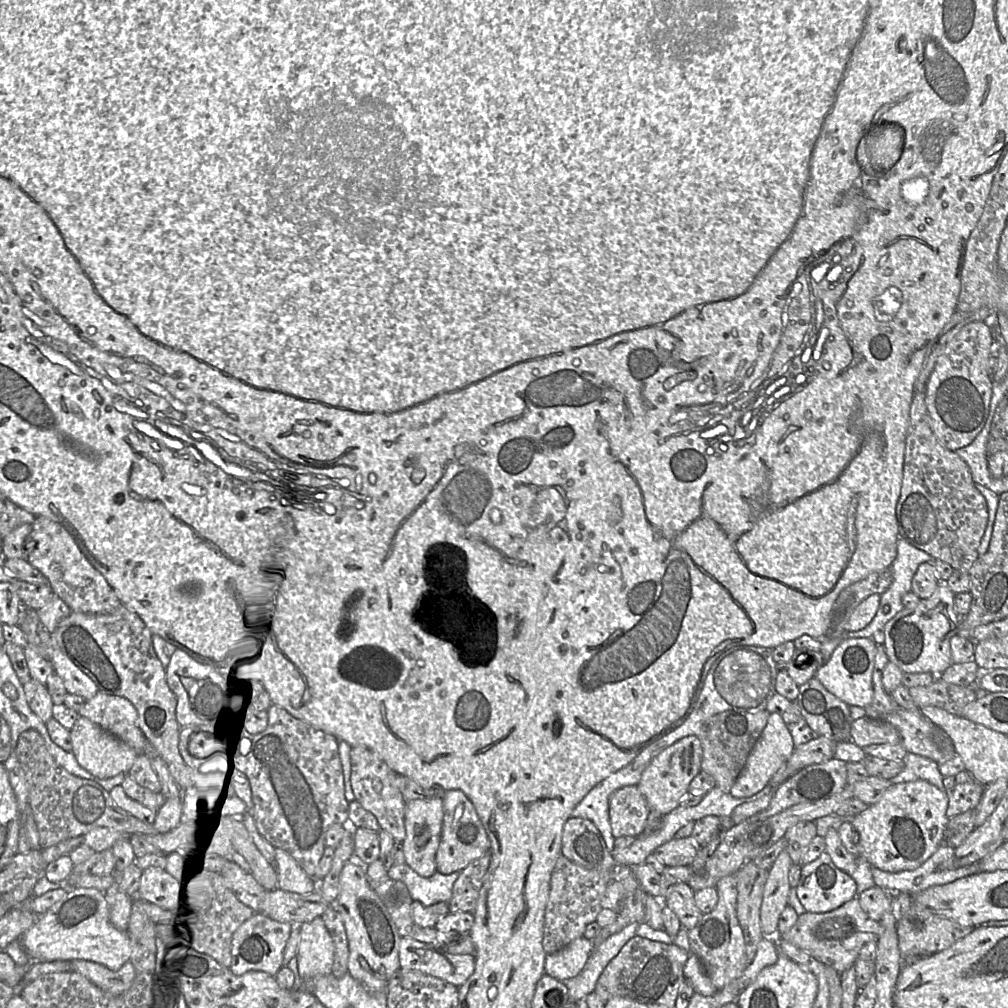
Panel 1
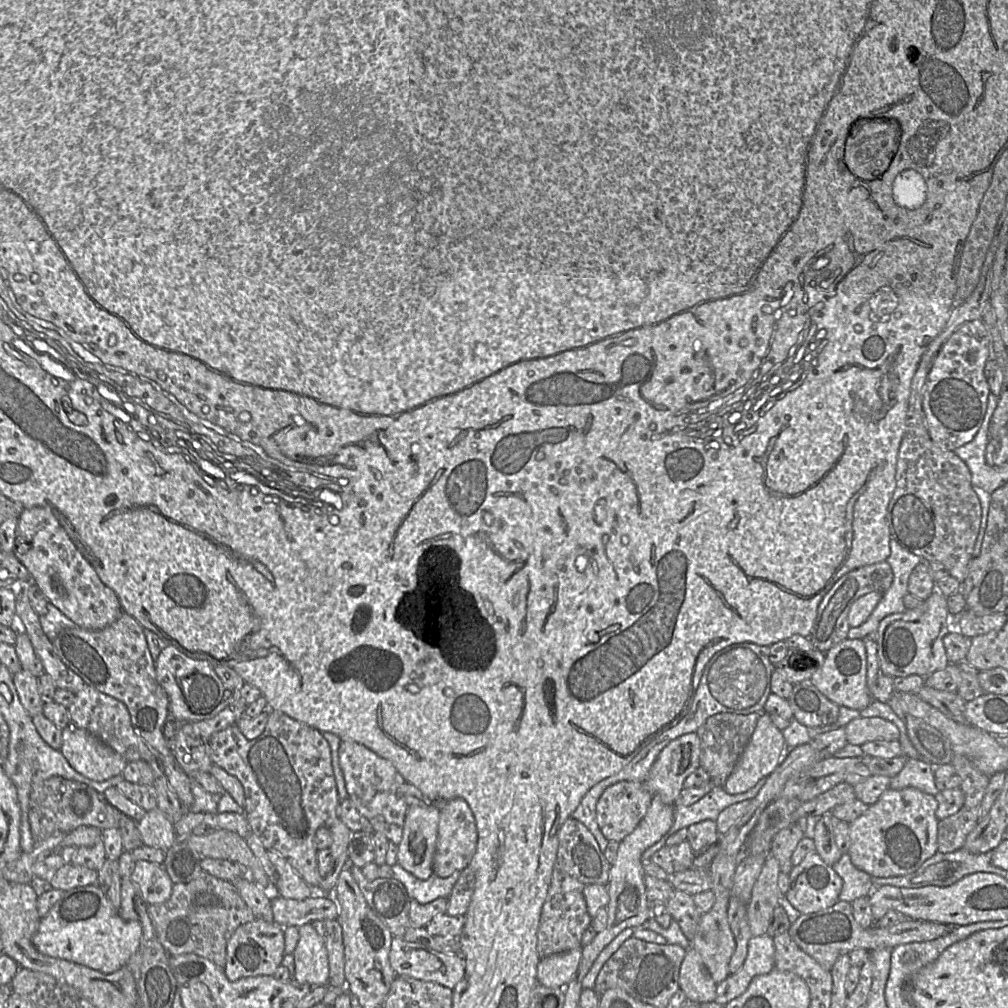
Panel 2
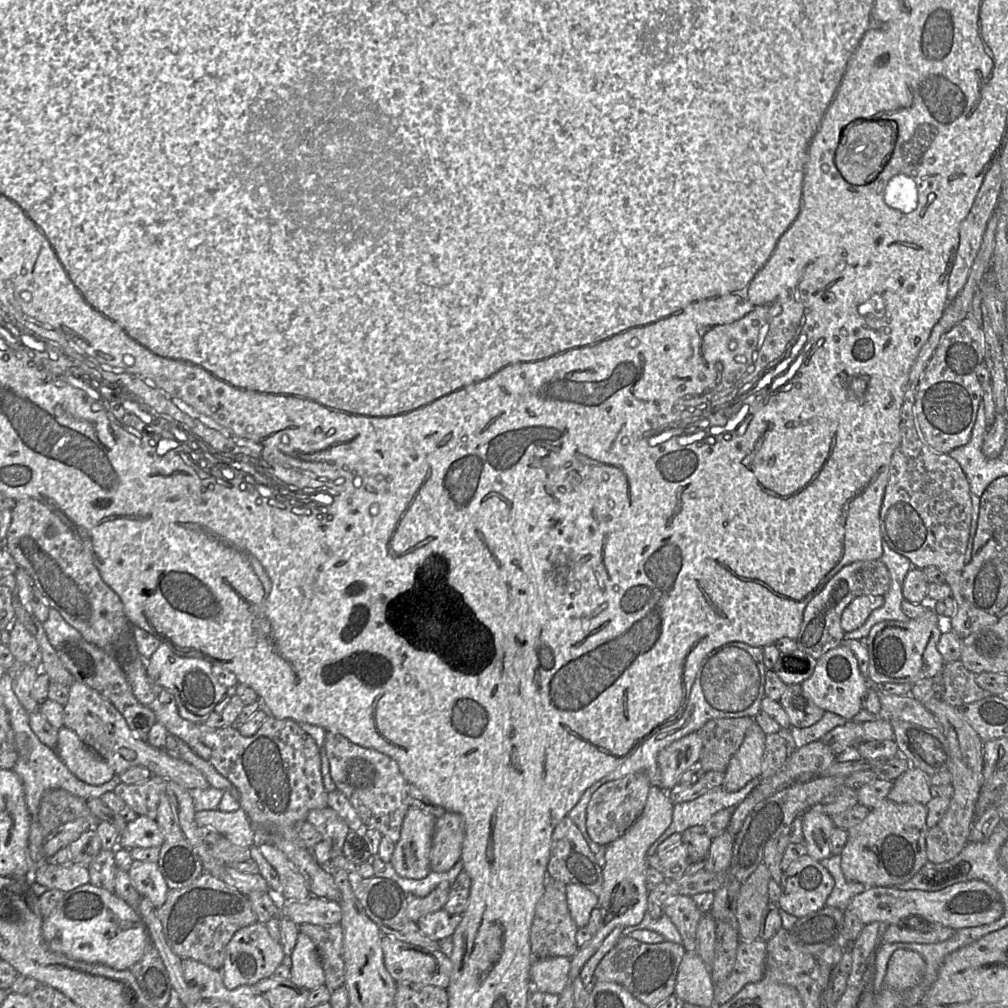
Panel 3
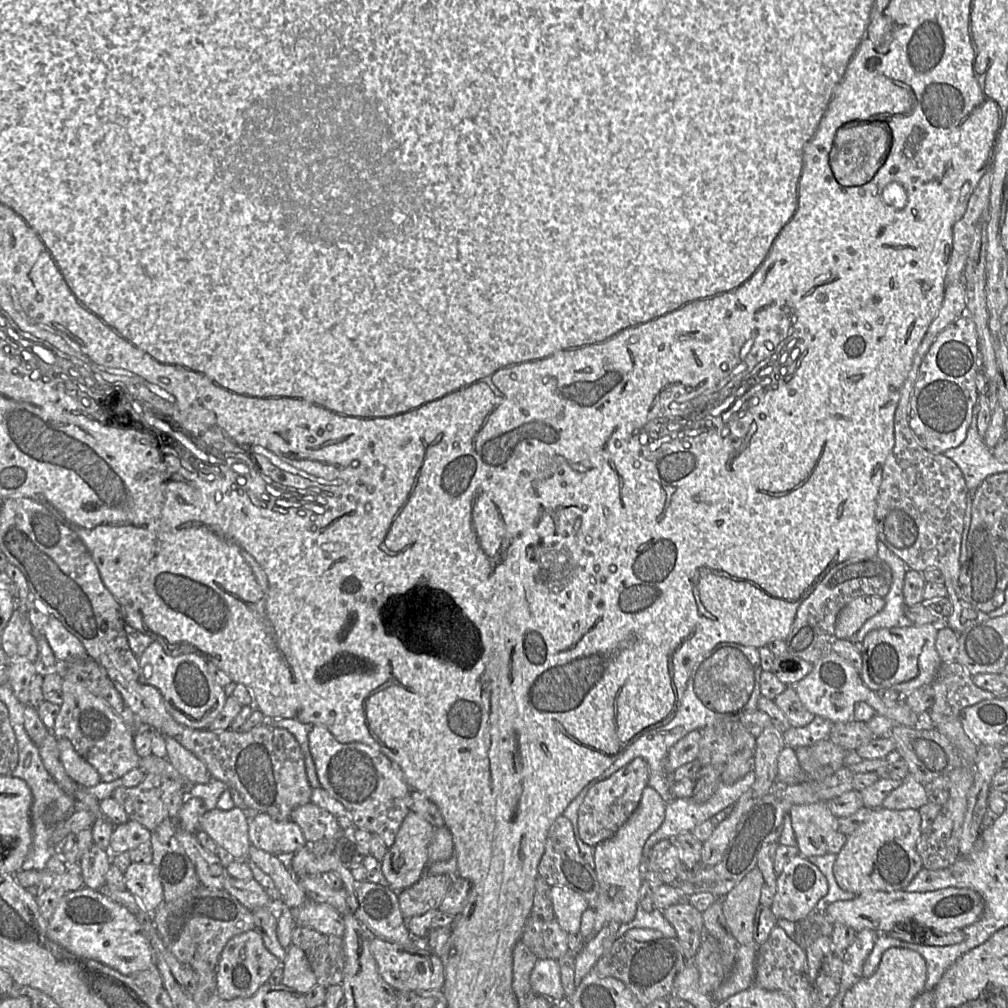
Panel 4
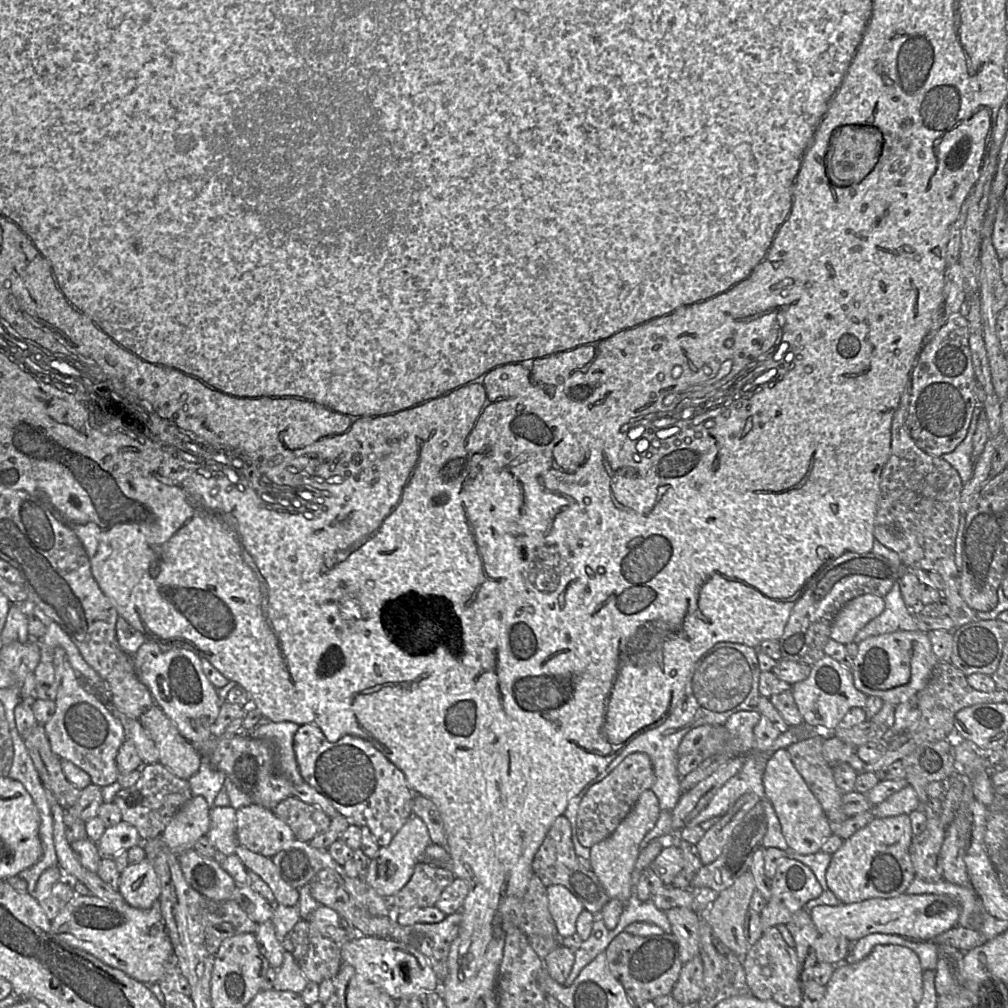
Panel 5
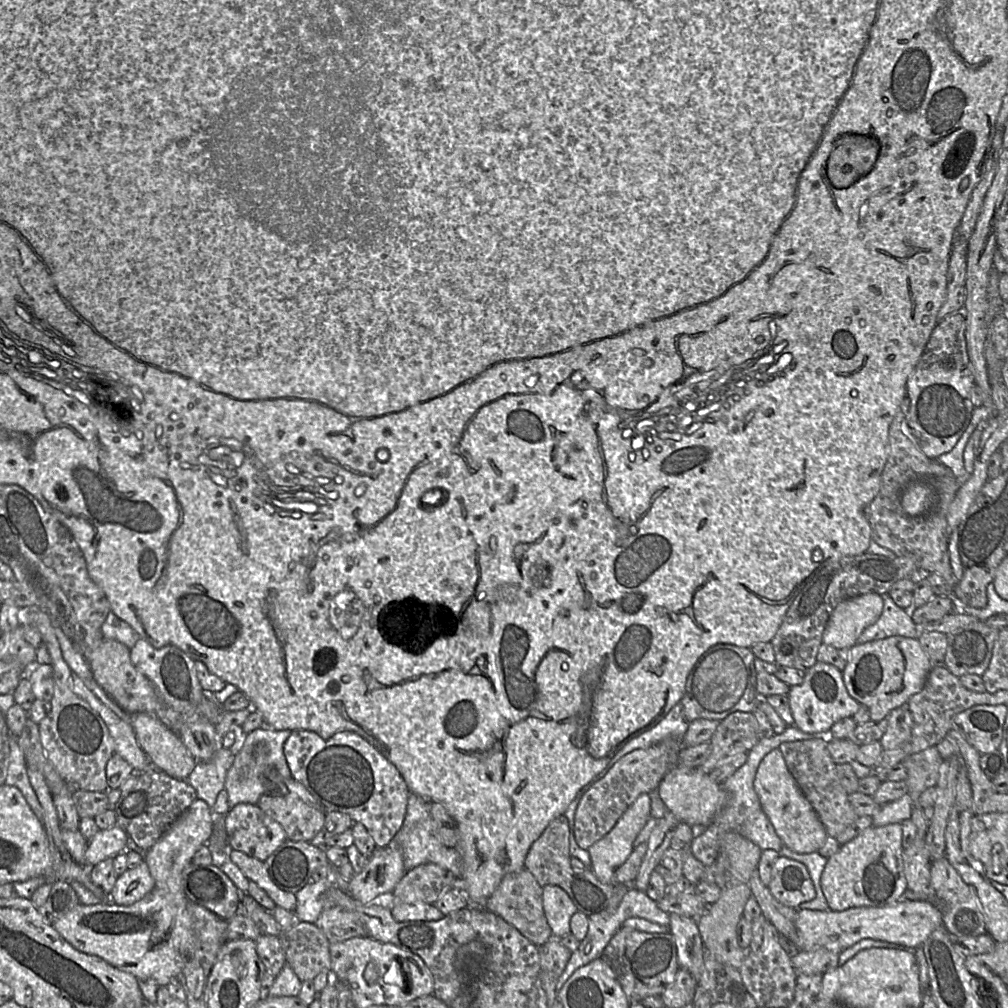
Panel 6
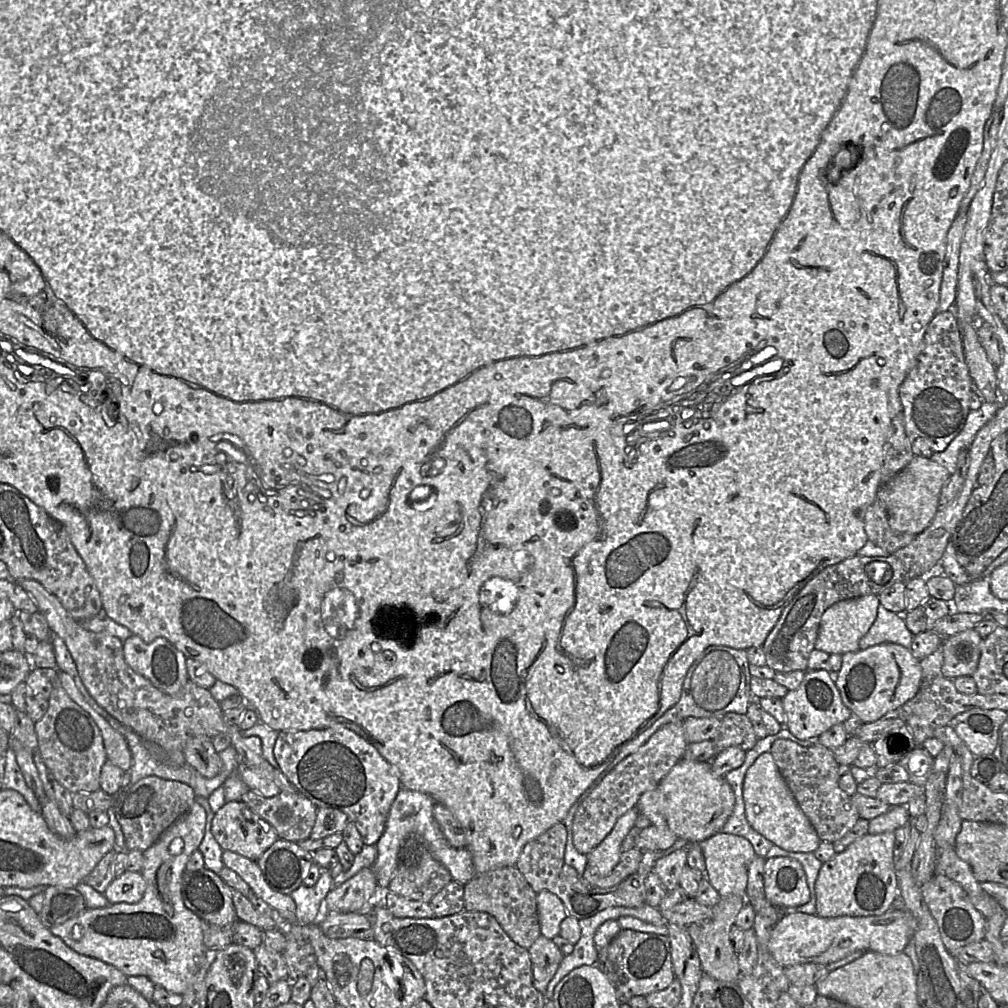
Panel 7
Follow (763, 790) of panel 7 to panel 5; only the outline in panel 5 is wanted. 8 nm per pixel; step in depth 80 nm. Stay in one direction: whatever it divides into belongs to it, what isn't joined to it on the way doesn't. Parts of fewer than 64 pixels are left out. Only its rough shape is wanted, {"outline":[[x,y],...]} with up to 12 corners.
{"outline":[[786,749],[762,783],[788,847],[821,851],[832,834],[821,804]]}

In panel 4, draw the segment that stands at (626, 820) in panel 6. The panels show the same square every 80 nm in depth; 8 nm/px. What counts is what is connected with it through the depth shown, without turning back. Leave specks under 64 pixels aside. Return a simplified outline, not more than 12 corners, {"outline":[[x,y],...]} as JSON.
{"outline":[[647,786],[627,822],[594,847],[595,936],[631,922],[643,848],[667,803]]}

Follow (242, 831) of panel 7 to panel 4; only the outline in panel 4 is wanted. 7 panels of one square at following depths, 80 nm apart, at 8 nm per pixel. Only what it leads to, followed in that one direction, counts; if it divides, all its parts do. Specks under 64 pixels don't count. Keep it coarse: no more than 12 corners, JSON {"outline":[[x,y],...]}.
{"outline":[[249,814],[251,846],[281,857],[309,845],[297,824]]}

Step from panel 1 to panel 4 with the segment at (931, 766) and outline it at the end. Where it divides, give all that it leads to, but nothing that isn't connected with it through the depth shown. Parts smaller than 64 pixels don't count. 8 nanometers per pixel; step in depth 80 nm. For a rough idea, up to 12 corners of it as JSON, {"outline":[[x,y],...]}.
{"outline":[[908,774],[884,799],[890,810],[918,810],[926,787]]}

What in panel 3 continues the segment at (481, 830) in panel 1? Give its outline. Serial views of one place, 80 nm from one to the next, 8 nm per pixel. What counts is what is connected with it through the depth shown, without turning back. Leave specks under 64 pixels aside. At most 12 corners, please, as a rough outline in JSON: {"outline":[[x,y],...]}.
{"outline":[[458,813],[436,819],[430,870],[461,861],[465,823]]}

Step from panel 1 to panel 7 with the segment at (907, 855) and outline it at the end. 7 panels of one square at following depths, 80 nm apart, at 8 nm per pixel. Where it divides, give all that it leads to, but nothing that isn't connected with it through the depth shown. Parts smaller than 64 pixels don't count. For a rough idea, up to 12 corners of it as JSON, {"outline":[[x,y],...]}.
{"outline":[[892,831],[823,863],[820,917],[877,916],[899,898]]}

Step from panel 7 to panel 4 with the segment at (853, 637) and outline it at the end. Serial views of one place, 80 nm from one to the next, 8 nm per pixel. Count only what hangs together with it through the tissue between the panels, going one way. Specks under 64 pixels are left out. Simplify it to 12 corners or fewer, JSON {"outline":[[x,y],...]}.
{"outline":[[860,596],[839,613],[837,639],[850,639],[885,606],[879,596]]}

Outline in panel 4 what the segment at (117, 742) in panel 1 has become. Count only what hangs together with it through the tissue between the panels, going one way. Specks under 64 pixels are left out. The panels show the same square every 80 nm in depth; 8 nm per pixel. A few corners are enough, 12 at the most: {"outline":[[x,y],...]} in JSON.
{"outline":[[67,738],[57,739],[67,775],[80,787],[101,783]]}

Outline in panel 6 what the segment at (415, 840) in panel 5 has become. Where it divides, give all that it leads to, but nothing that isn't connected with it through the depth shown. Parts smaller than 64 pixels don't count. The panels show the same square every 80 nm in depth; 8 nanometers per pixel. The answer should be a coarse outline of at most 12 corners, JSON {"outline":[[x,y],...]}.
{"outline":[[394,839],[377,848],[347,893],[362,904],[392,894],[406,873]]}

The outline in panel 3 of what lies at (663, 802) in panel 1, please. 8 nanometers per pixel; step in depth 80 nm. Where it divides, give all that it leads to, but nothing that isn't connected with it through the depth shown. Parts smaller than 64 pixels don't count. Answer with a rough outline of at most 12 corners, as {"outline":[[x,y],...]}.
{"outline":[[690,733],[658,755],[660,787],[671,790],[699,761],[702,741]]}

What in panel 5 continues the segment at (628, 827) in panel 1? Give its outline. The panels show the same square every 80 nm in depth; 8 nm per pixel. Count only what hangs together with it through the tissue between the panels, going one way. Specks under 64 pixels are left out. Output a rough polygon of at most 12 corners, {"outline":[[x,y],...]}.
{"outline":[[627,756],[583,797],[579,843],[591,848],[631,812],[655,774]]}

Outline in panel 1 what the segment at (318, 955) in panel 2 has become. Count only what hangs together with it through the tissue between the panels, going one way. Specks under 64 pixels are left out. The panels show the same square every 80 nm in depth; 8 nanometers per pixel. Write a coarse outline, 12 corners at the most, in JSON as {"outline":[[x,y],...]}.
{"outline":[[322,917],[299,925],[300,978],[330,974],[334,943]]}

